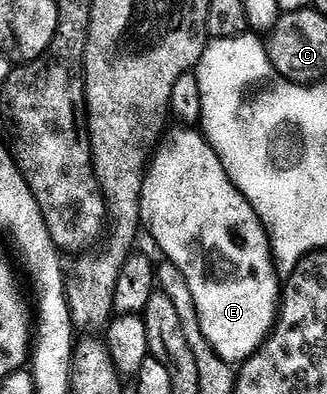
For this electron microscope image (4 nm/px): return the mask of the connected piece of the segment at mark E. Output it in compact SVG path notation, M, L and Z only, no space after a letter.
M179 128L176 132L166 133L151 157L144 178L140 214L142 223L147 228L151 227L156 246L167 255L164 257L185 274L185 282L189 282L189 290L197 306L201 330L209 346L213 346L216 354L227 364L242 365L267 341L275 327L281 303L281 276L271 254L271 237L267 235L261 218L241 190L237 190L221 158L207 143L202 131L190 132L187 128Z

